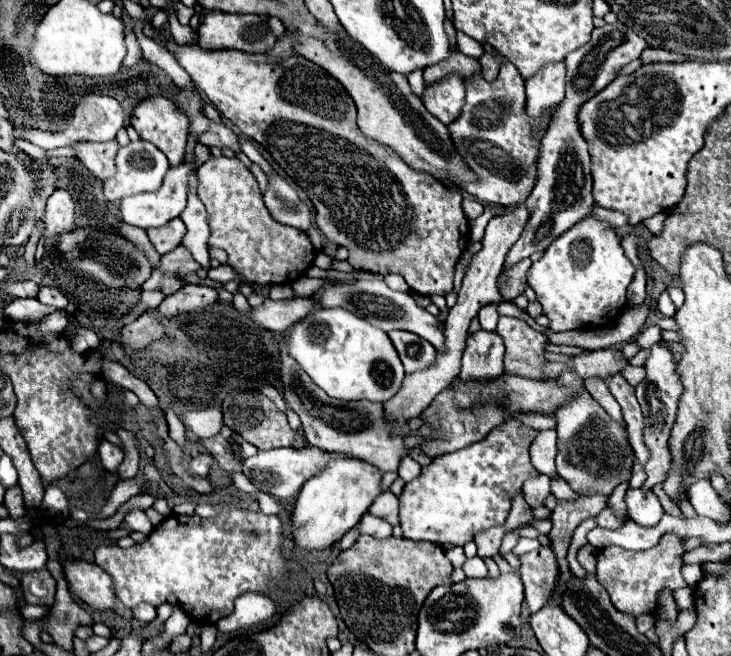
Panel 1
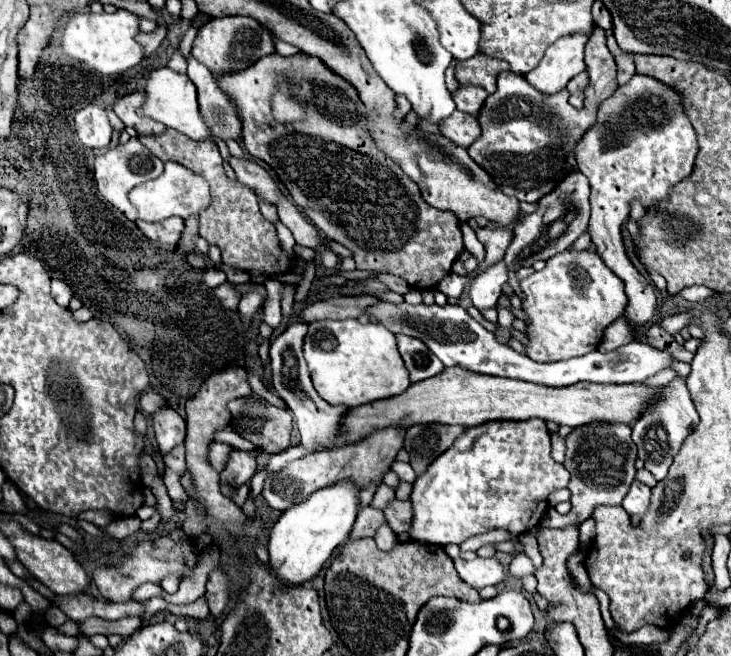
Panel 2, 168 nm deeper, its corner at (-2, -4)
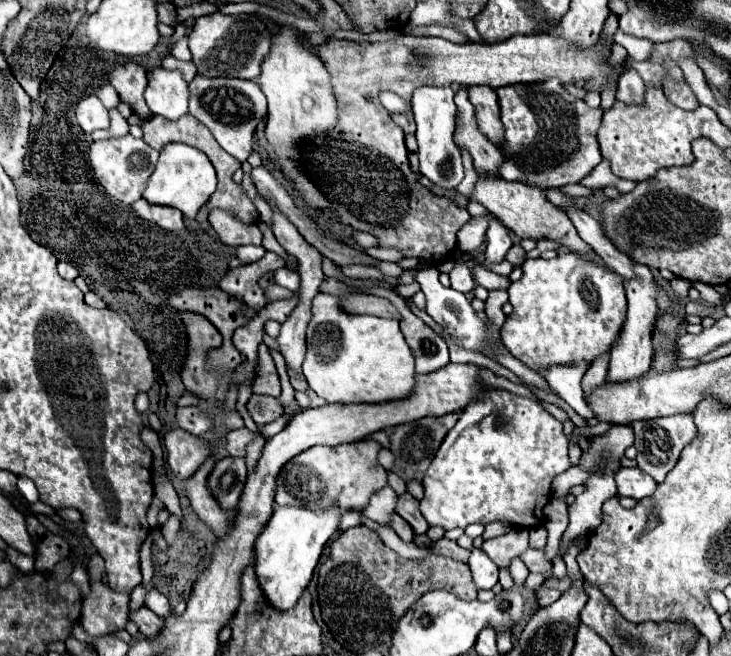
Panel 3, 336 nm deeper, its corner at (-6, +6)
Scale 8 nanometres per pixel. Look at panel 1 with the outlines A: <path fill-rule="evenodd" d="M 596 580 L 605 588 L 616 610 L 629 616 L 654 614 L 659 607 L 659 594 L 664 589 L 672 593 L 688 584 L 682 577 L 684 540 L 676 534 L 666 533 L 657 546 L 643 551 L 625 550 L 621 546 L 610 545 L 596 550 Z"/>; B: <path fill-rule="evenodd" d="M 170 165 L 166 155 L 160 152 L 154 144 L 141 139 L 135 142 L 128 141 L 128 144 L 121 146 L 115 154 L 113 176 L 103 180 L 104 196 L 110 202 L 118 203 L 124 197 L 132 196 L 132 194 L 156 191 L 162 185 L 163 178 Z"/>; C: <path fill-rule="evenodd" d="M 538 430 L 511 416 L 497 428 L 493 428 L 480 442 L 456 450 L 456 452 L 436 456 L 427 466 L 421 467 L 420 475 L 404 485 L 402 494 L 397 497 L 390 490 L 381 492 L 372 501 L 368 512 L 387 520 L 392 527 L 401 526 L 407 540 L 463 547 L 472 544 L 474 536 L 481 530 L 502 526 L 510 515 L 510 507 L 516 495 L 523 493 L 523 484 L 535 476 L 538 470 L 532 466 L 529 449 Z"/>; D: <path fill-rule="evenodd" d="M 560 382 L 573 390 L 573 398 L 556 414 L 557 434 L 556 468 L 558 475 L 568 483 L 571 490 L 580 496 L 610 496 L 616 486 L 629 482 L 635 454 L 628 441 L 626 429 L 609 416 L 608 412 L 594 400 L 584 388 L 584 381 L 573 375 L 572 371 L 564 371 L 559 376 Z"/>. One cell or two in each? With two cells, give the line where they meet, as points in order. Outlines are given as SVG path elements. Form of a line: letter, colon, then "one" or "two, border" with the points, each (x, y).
A: one
B: one
C: two, border (399, 497), (399, 511), (399, 525)
D: one

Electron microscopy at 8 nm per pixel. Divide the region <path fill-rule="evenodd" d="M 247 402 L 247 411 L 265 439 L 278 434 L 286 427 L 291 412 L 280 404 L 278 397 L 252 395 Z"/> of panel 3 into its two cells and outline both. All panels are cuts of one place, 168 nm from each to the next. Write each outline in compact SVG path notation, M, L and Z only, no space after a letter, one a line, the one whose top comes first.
M252 395L245 405L252 420L258 427L273 422L281 414L285 414L286 409L278 401L278 397L268 395Z
M286 409L285 414L281 414L279 418L276 418L273 422L269 422L269 424L259 427L262 436L267 439L268 437L272 437L272 435L276 435L278 432L282 431L290 419L290 414L290 410Z

